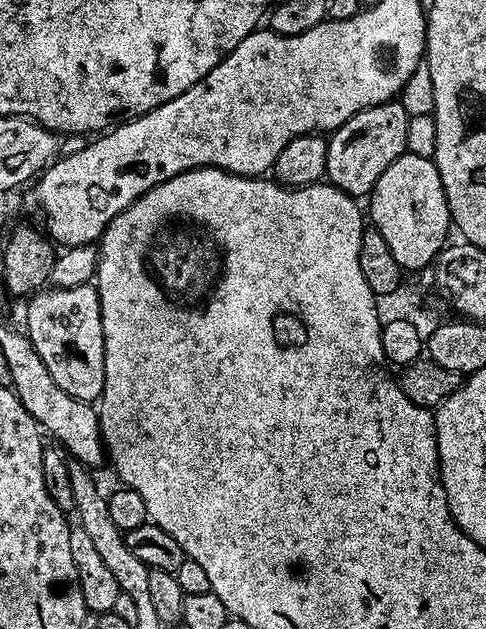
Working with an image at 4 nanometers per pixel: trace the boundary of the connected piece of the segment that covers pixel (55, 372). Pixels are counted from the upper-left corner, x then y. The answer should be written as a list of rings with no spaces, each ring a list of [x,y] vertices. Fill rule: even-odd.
[[[85,283],[75,288],[41,289],[28,303],[24,330],[55,385],[83,403],[100,400],[105,384],[105,338],[101,298],[96,286]]]

